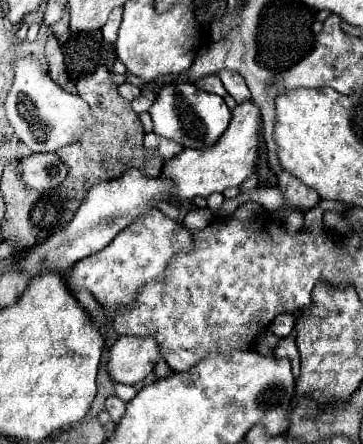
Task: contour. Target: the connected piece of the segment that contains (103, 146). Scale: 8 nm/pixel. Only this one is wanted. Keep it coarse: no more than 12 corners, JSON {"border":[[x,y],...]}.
{"border":[[109,69],[77,81],[95,125],[57,155],[79,197],[129,167],[157,175],[143,125]]}

